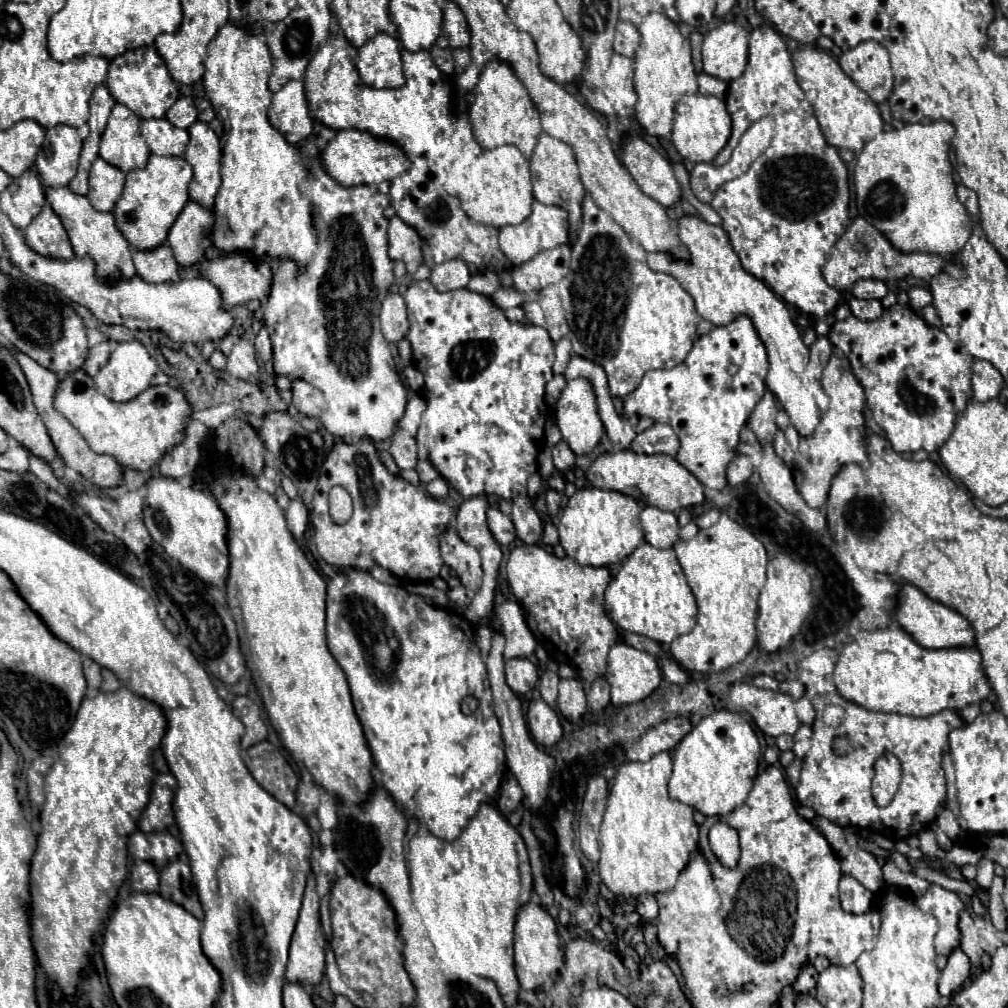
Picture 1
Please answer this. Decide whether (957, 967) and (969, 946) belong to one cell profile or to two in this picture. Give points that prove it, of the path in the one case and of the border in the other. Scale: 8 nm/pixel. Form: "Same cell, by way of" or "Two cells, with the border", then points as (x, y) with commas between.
Two cells, with the border (959, 949), (969, 958), (973, 972)

